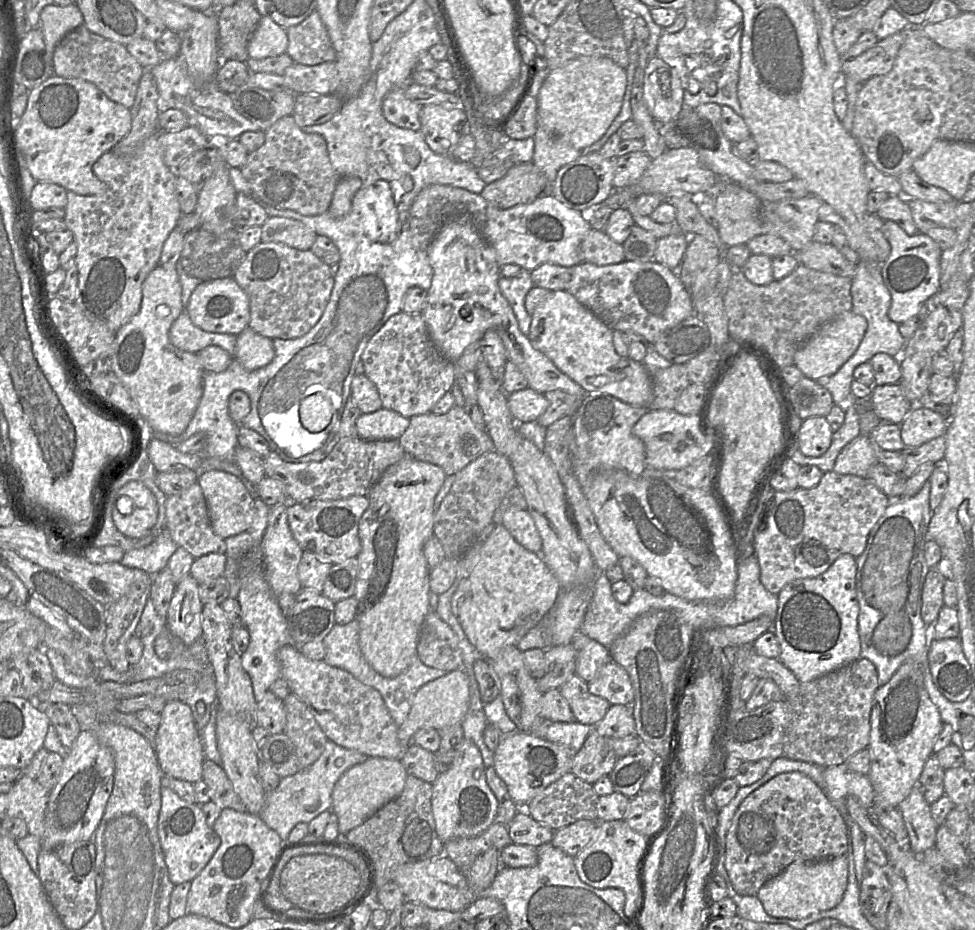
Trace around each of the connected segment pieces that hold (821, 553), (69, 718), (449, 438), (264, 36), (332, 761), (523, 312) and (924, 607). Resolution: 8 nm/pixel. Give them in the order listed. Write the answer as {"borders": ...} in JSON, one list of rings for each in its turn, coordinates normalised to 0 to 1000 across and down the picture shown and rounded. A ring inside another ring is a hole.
{"borders":[[[[853,505],[844,509],[841,518],[836,524],[831,526],[818,524],[815,527],[804,529],[794,528],[789,525],[788,530],[785,537],[782,538],[782,540],[784,541],[784,549],[786,548],[787,543],[788,546],[783,562],[781,561],[781,566],[778,565],[778,567],[775,569],[772,577],[772,596],[776,600],[778,606],[779,624],[782,629],[789,637],[793,638],[794,640],[798,640],[799,637],[803,633],[803,631],[813,624],[822,622],[833,622],[845,616],[852,609],[852,606],[864,596],[872,596],[877,600],[882,598],[888,589],[892,571],[907,553],[909,546],[913,542],[913,537],[890,514],[884,514],[873,510],[859,510]]],[[[30,751],[29,753],[48,769],[51,780],[58,787],[63,799],[67,803],[73,804],[84,786],[73,759],[63,755],[43,755],[35,751]]],[[[470,437],[452,446],[438,444],[423,447],[408,475],[417,489],[452,502],[458,512],[468,510],[494,488],[507,484],[498,461],[489,458]]],[[[269,17],[255,42],[253,57],[257,62],[270,63],[293,56],[294,49],[293,31],[277,18]]],[[[335,796],[332,808],[317,825],[306,831],[289,835],[285,845],[273,852],[272,867],[267,874],[269,882],[287,899],[290,905],[295,903],[299,890],[306,885],[317,885],[333,871],[341,868],[341,849],[350,833],[363,823],[372,820],[377,813],[354,804]]],[[[535,289],[529,298],[525,299],[518,299],[514,296],[511,308],[514,316],[526,333],[533,356],[541,361],[543,359],[546,340],[538,331],[538,319],[548,308],[545,300],[545,291]]],[[[968,604],[956,610],[950,618],[945,643],[945,662],[950,672],[960,669],[965,654],[969,651],[967,630],[970,622]]]]}

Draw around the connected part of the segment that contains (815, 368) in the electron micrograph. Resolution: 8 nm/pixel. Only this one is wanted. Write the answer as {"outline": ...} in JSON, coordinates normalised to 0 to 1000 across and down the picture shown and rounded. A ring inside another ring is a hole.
{"outline":[[[874,334],[862,337],[845,347],[838,357],[814,381],[813,392],[833,409],[856,402],[877,380],[889,354],[889,345]]]}

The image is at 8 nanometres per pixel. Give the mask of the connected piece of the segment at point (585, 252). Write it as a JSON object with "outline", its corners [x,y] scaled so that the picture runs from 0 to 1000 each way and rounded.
{"outline":[[[606,245],[596,260],[598,282],[613,286],[630,285],[640,282],[638,262],[629,259],[619,248]]]}

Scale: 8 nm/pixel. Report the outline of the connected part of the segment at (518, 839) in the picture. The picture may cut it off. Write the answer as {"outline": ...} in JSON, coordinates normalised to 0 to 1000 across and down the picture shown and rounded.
{"outline":[[[537,871],[529,873],[521,888],[521,897],[526,906],[532,909],[554,909],[564,906],[568,892],[549,882]]]}

